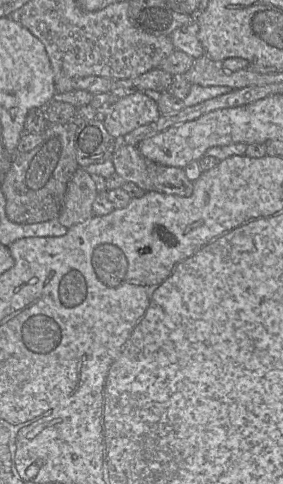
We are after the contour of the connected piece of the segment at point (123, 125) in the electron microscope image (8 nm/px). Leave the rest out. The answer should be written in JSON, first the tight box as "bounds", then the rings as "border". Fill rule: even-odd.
{"bounds":[102,92,160,138],"border":[[[136,92],[111,104],[102,122],[112,137],[122,138],[134,129],[157,120],[160,115],[152,98],[144,92]]]}

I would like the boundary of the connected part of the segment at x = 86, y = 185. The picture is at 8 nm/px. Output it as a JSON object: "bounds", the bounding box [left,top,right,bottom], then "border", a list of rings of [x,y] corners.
{"bounds":[59,168,98,228],"border":[[[78,168],[69,180],[59,222],[69,228],[93,216],[92,205],[98,194],[91,175]]]}

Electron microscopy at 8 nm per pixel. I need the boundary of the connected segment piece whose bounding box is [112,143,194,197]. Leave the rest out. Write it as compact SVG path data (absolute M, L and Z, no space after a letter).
M118 143L112 155L113 164L126 182L132 182L145 192L189 197L194 190L183 168L163 166L145 158L137 145Z

